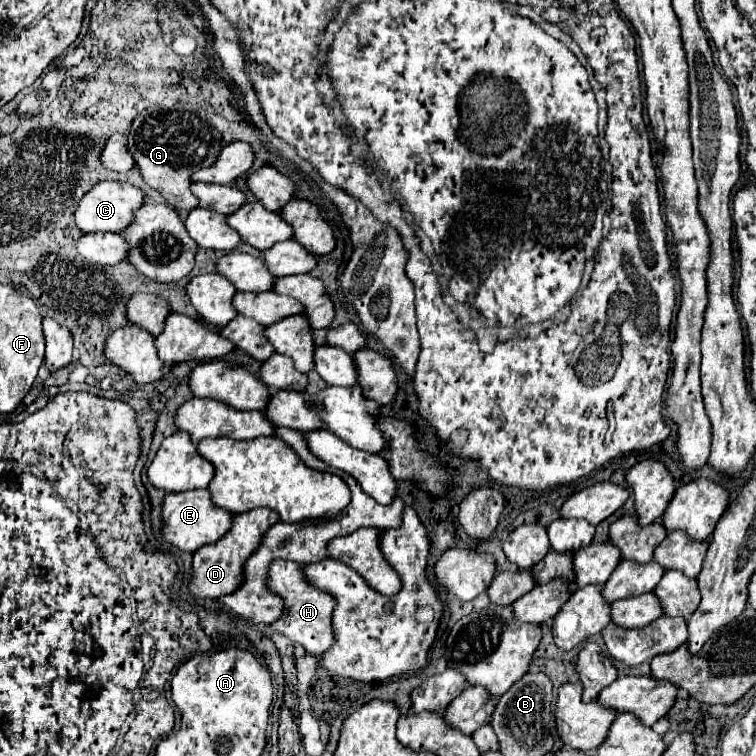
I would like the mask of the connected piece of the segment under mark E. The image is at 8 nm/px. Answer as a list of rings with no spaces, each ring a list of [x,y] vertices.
[[[193,489],[183,493],[167,493],[161,503],[161,537],[181,551],[197,551],[201,545],[217,541],[221,533],[231,527],[231,513],[211,503],[207,489]]]

